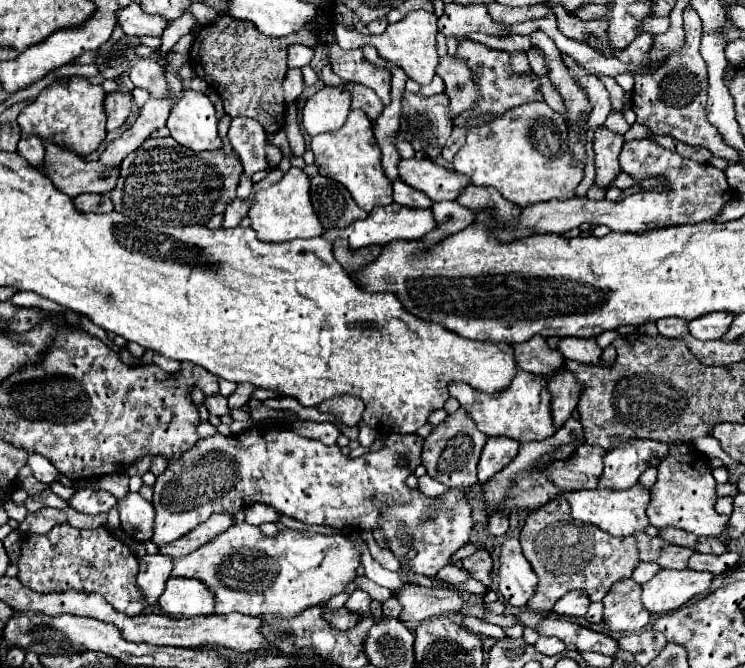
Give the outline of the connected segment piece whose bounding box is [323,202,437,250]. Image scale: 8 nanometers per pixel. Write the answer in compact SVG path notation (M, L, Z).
M395 202L389 206L377 206L371 210L371 214L365 220L353 222L351 226L343 228L343 230L327 230L323 234L323 238L327 238L329 242L335 242L337 238L345 238L349 242L349 246L353 250L363 248L363 246L371 246L371 244L389 244L391 240L403 238L403 240L419 240L425 234L429 234L429 230L433 230L437 222L433 222L433 210L409 210L409 206L397 206Z

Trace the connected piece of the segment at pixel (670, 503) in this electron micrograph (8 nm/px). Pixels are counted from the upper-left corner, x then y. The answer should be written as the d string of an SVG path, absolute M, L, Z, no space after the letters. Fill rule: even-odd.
M675 442L671 454L657 468L659 468L659 476L651 488L651 504L647 508L647 516L651 524L657 528L665 528L665 526L681 528L701 538L723 536L729 524L729 516L715 512L717 482L711 476L709 458L705 454L699 454L697 450L693 450L691 454L685 442Z

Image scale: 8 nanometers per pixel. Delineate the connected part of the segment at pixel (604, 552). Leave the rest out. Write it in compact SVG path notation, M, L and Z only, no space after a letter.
M557 498L539 510L529 512L519 536L523 556L531 562L539 576L539 588L529 600L531 610L551 612L553 604L569 590L587 590L591 602L603 600L611 584L621 578L631 578L633 568L641 562L635 546L635 538L615 538L601 528L585 522L577 522L569 514L567 498Z

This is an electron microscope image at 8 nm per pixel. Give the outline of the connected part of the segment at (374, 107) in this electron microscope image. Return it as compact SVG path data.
M347 83L344 87L352 93L351 107L361 108L369 116L369 120L375 122L383 110L379 96L371 88L365 88L365 86L357 83Z

